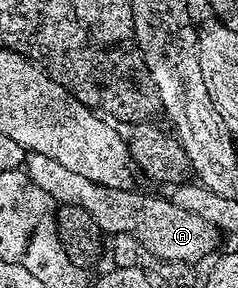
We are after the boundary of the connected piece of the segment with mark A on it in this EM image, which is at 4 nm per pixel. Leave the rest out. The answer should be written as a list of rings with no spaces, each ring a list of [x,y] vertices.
[[[40,154],[26,155],[25,173],[33,180],[33,184],[37,184],[37,188],[41,188],[41,192],[45,192],[59,206],[85,208],[85,212],[97,220],[104,235],[133,236],[133,240],[141,240],[141,244],[145,244],[145,248],[149,248],[149,252],[153,252],[153,256],[162,262],[199,264],[202,258],[210,259],[220,249],[221,231],[218,227],[204,217],[197,216],[197,212],[185,212],[185,208],[177,208],[170,197],[139,194],[138,189],[105,188],[105,184],[97,184],[78,172],[69,172],[69,168],[57,164],[57,160],[49,160],[49,156]]]

